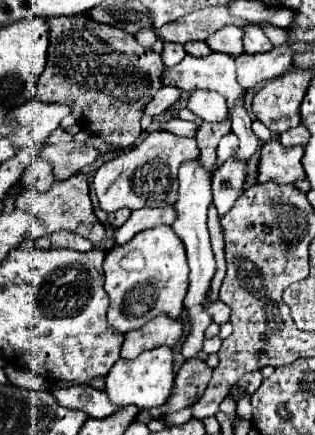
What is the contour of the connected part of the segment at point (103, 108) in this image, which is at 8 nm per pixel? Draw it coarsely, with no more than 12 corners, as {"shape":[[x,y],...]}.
{"shape":[[47,18],[41,102],[133,146],[161,56],[117,26]]}

